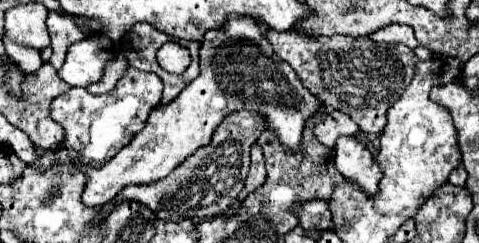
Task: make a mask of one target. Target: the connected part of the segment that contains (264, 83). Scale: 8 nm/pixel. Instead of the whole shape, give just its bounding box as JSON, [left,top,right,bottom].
[78,17,324,207]

